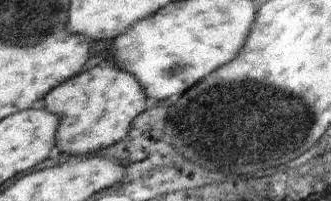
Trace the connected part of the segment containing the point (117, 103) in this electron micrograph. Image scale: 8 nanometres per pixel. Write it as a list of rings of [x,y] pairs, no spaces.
[[[111,62],[105,67],[97,65],[86,72],[73,75],[52,88],[43,99],[44,109],[60,118],[56,146],[61,153],[70,156],[89,156],[117,144],[128,135],[135,118],[150,103],[139,81]]]

